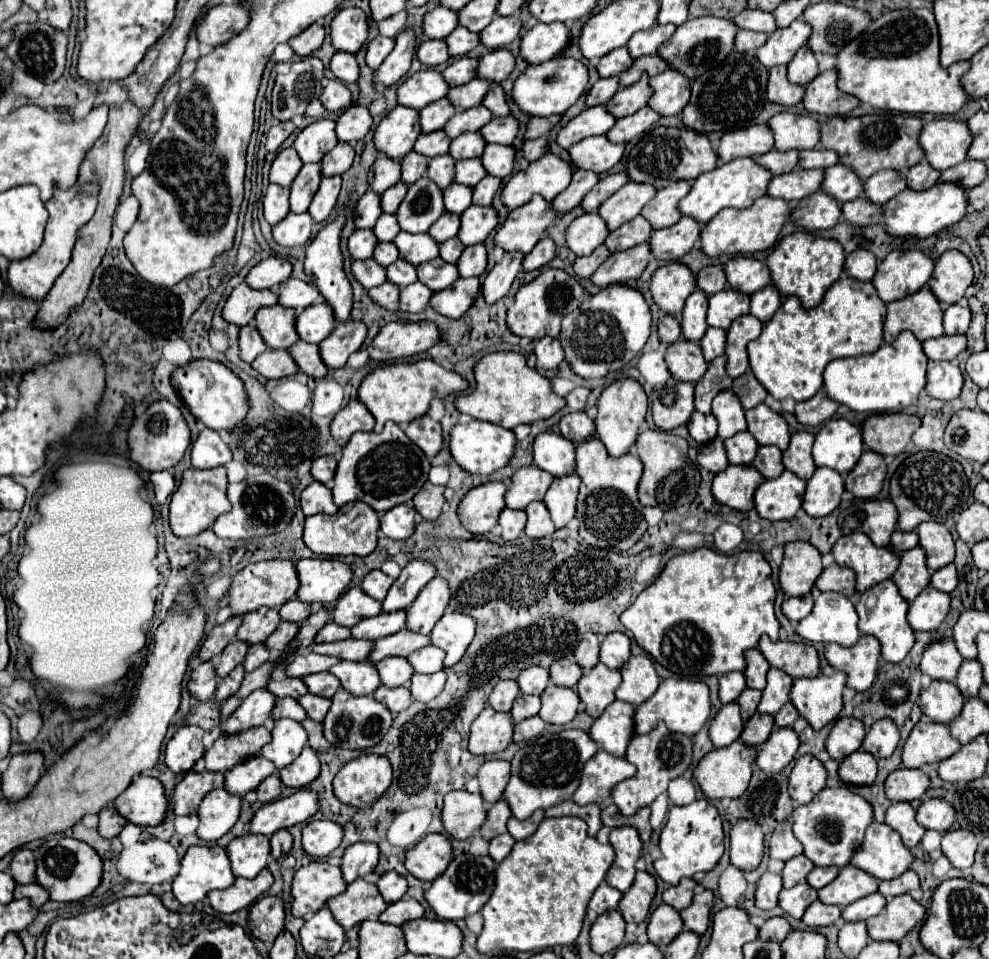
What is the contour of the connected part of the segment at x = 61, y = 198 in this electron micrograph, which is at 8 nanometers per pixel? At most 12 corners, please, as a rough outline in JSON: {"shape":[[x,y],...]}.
{"shape":[[77,185],[45,203],[49,223],[29,259],[11,261],[7,281],[41,301],[69,265],[77,231],[97,195]]}

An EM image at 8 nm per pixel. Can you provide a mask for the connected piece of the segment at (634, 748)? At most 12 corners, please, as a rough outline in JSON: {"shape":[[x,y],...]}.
{"shape":[[663,723],[635,735],[625,757],[637,767],[613,789],[633,815],[683,775],[693,755],[689,737]]}

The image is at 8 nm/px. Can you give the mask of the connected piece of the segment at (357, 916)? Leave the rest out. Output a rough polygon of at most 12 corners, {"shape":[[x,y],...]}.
{"shape":[[357,879],[327,907],[341,927],[377,919],[387,903]]}

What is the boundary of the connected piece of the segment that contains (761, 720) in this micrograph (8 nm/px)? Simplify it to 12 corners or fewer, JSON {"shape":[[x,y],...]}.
{"shape":[[755,713],[741,741],[759,747],[775,727],[773,715]]}

